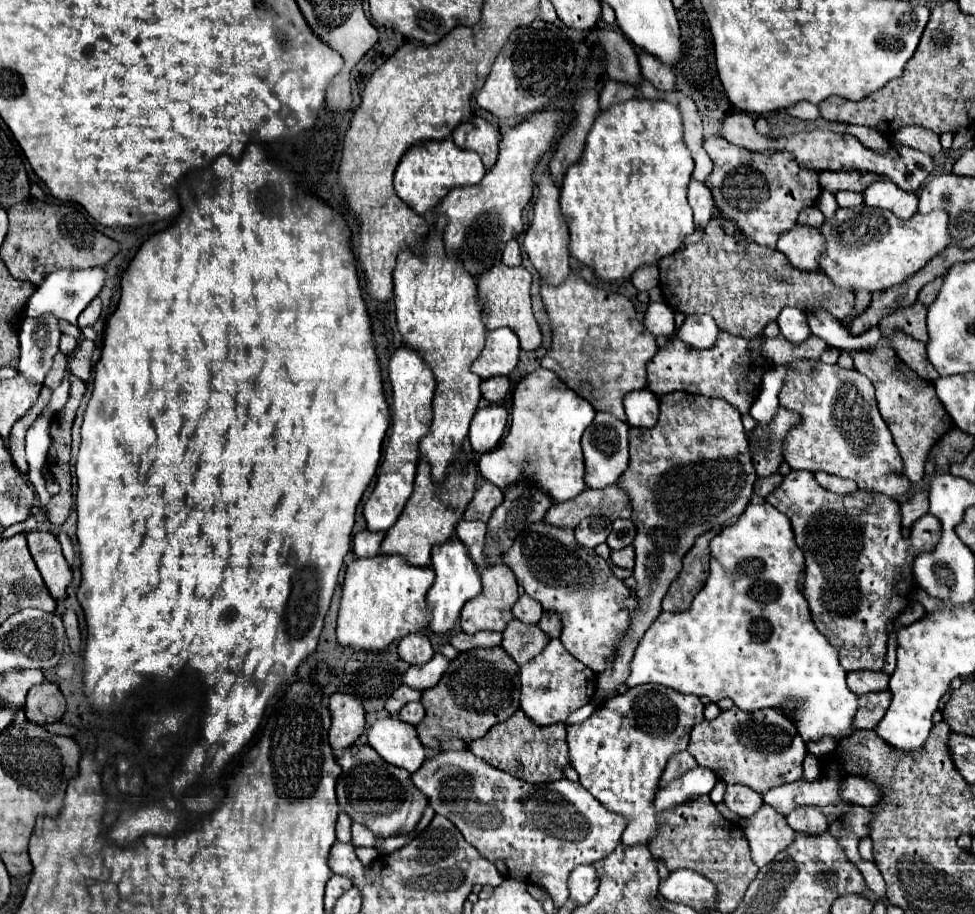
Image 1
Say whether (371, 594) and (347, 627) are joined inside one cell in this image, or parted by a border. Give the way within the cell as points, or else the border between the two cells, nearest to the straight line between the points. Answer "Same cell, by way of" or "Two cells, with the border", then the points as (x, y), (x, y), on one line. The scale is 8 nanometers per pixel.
Same cell, by way of (360, 614)

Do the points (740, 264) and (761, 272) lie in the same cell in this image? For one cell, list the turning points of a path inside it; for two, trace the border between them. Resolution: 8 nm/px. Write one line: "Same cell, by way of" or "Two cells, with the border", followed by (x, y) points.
Same cell, by way of (750, 264)

